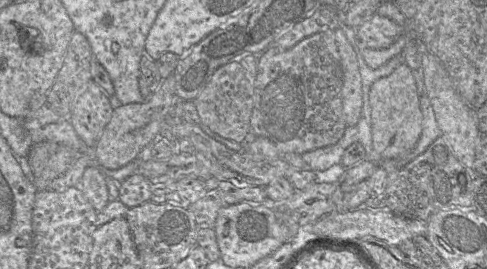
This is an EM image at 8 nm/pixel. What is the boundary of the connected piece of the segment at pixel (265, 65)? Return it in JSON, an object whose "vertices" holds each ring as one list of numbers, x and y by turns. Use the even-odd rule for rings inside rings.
{"vertices":[[333,29,306,37,287,50,269,47,258,55,257,60,254,108,250,121,251,137,266,137,281,153,300,155,332,146,342,138,347,128,341,100,343,72]]}

